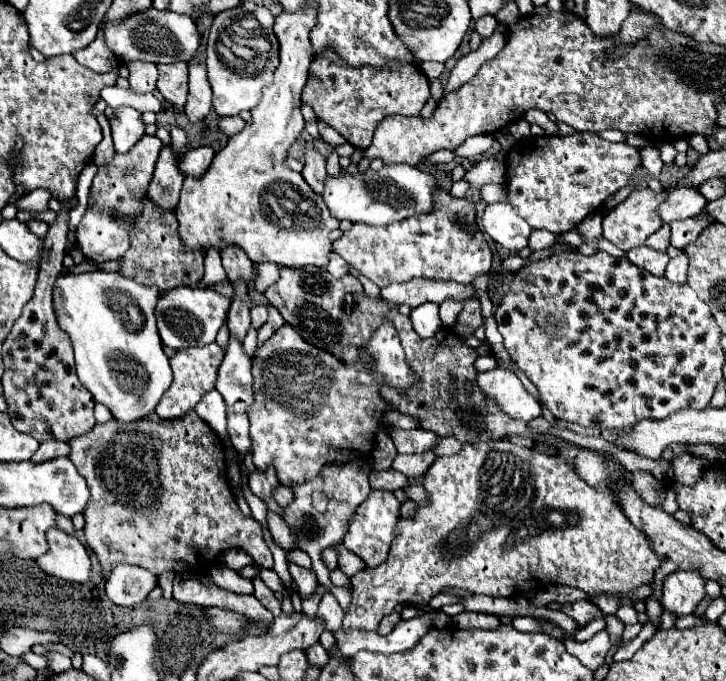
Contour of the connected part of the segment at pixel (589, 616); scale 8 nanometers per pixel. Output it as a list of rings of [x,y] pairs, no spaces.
[[[588,601],[568,603],[568,605],[564,605],[564,613],[566,613],[566,615],[570,615],[572,619],[576,619],[580,627],[588,625],[588,623],[590,623],[590,621],[594,621],[594,619],[604,617],[604,613],[602,613],[594,603],[588,603]]]

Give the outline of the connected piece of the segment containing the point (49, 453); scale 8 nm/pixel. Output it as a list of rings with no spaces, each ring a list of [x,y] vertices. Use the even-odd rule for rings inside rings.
[[[50,439],[50,441],[40,443],[40,449],[34,453],[32,463],[44,463],[44,461],[52,461],[56,457],[68,457],[68,455],[70,455],[70,445],[68,443]]]

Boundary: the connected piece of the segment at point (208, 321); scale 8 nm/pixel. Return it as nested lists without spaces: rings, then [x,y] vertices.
[[[176,287],[172,291],[160,293],[158,305],[156,305],[156,321],[158,321],[158,331],[162,337],[162,343],[176,351],[214,343],[220,327],[228,319],[230,303],[232,301],[228,297],[224,297],[212,289]]]

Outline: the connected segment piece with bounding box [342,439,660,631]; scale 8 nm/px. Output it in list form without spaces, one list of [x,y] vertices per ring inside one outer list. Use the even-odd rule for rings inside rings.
[[[508,439],[486,441],[486,451],[482,451],[478,445],[464,445],[464,449],[458,455],[450,455],[450,457],[444,455],[444,457],[438,457],[434,461],[434,465],[424,475],[424,487],[428,491],[430,503],[426,507],[418,507],[414,517],[402,519],[398,523],[400,537],[394,539],[394,543],[390,547],[388,561],[374,567],[374,569],[364,569],[350,579],[352,581],[352,605],[344,615],[344,623],[342,623],[344,629],[376,631],[382,617],[392,613],[398,603],[410,601],[410,603],[418,603],[418,605],[424,603],[426,605],[436,593],[440,593],[446,587],[460,587],[460,589],[468,589],[472,593],[482,593],[482,595],[490,595],[490,597],[514,597],[516,593],[526,593],[530,589],[538,589],[544,585],[568,585],[568,587],[576,587],[582,591],[588,589],[586,591],[588,595],[596,595],[596,593],[622,593],[622,595],[626,595],[626,593],[632,593],[640,585],[652,583],[654,573],[660,567],[660,559],[656,557],[656,553],[652,553],[652,545],[648,545],[648,537],[644,537],[640,533],[640,529],[636,529],[628,521],[628,517],[624,517],[616,497],[612,497],[612,493],[608,493],[608,489],[604,489],[604,493],[600,493],[600,489],[588,487],[588,483],[578,477],[576,469],[572,469],[572,449],[568,449],[568,453],[546,455],[546,453],[536,451],[536,449],[512,445]]]

